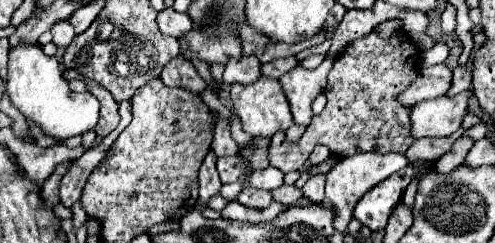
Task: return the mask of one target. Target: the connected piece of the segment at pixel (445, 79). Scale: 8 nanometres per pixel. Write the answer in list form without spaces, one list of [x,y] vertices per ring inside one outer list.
[[[444,63],[434,65],[434,67],[426,67],[420,71],[416,81],[398,95],[400,105],[412,107],[420,101],[442,97],[448,91],[450,83],[452,83],[452,71]]]

